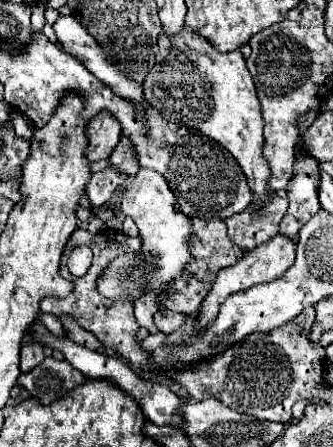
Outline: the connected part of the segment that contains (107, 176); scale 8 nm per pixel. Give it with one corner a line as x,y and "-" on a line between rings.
106,167
100,173
92,173
92,177
86,185
86,193
88,193
92,207
106,205
110,201
112,193
116,191
116,187
120,187
126,179
128,179
128,175
120,173
116,167

